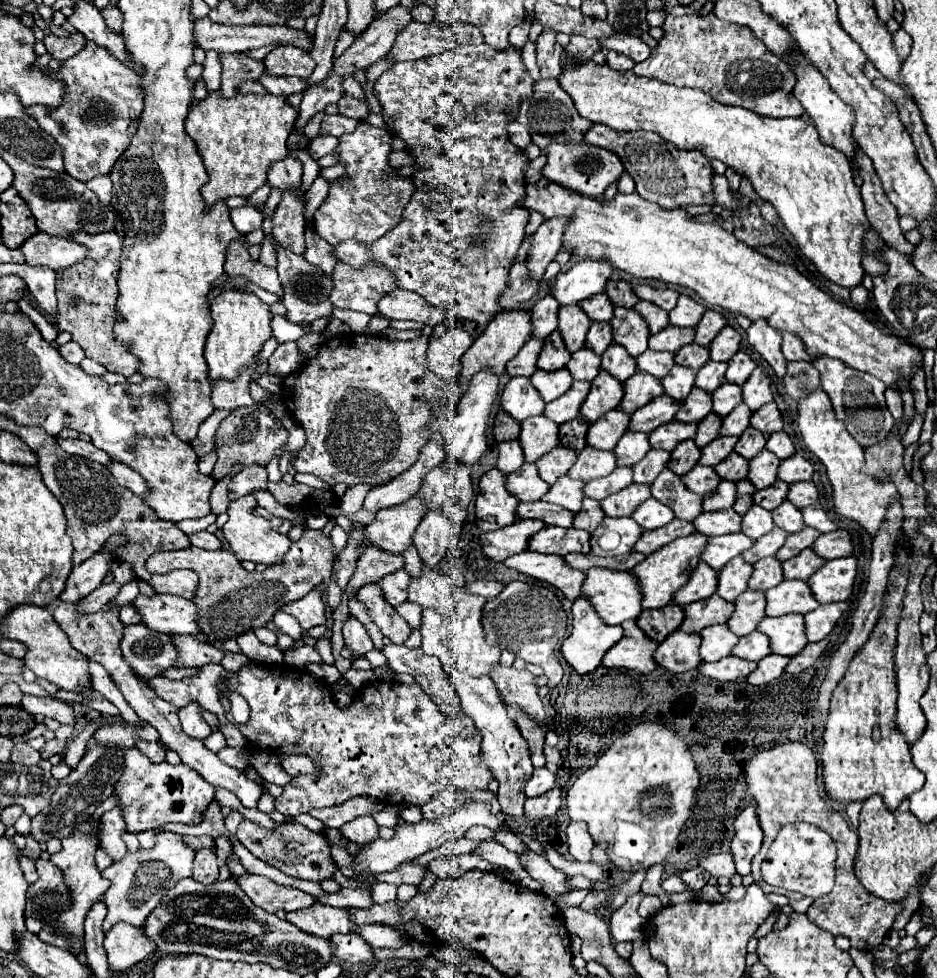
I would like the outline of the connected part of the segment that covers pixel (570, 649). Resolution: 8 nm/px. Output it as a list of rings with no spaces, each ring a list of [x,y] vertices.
[[[578,596],[572,606],[572,634],[564,640],[562,644],[562,656],[564,660],[578,672],[578,674],[588,674],[596,670],[604,658],[604,654],[622,638],[622,626],[608,626],[600,622],[600,616],[596,610],[592,610],[592,604],[588,598]]]

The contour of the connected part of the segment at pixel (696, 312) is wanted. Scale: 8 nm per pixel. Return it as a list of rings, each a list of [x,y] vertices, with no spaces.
[[[680,296],[676,308],[670,312],[670,324],[674,326],[698,326],[700,318],[704,316],[708,308],[698,304],[694,298],[690,296]]]

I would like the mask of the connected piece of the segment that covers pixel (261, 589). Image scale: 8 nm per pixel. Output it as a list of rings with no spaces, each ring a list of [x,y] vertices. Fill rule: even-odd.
[[[306,528],[302,538],[294,542],[284,556],[282,564],[268,566],[264,572],[246,572],[236,556],[228,550],[202,550],[202,548],[184,548],[174,552],[158,552],[148,558],[148,572],[166,574],[166,570],[194,570],[200,578],[196,592],[196,606],[200,616],[200,630],[204,636],[214,636],[216,640],[224,640],[228,636],[238,636],[250,628],[264,626],[280,606],[304,598],[312,588],[322,584],[332,576],[334,562],[334,546],[328,534],[322,530]]]

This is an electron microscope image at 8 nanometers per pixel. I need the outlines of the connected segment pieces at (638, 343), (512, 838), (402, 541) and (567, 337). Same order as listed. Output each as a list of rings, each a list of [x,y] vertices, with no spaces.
[[[616,308],[610,326],[614,332],[614,342],[622,344],[634,358],[648,348],[648,324],[640,318],[640,314],[636,314],[634,308]]]
[[[498,830],[494,836],[494,840],[498,840],[502,846],[506,846],[508,850],[518,852],[518,854],[524,852],[524,850],[530,850],[530,848],[520,840],[520,836],[514,834],[514,832],[502,832],[502,830]]]
[[[418,494],[410,496],[406,502],[384,508],[376,512],[376,520],[366,526],[368,542],[392,554],[402,554],[406,546],[412,544],[412,534],[426,514],[426,506]]]
[[[560,306],[560,314],[558,314],[560,322],[558,322],[558,330],[564,338],[564,344],[570,352],[576,352],[584,346],[584,338],[588,334],[588,326],[592,324],[592,320],[580,310],[580,306]]]

